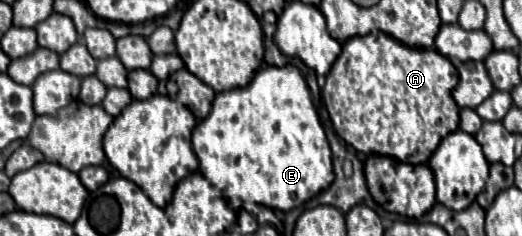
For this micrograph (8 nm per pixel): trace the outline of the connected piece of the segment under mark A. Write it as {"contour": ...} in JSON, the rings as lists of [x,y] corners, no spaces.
{"contour":[[[373,30],[369,32],[367,36],[353,36],[349,38],[345,44],[343,44],[343,50],[339,54],[339,58],[335,60],[333,68],[329,70],[327,74],[327,82],[325,82],[325,88],[323,88],[323,102],[327,106],[327,112],[331,116],[331,122],[333,122],[333,128],[335,132],[349,144],[353,146],[357,152],[363,152],[363,154],[383,154],[383,156],[393,156],[395,160],[401,160],[405,164],[425,164],[429,160],[429,156],[435,152],[437,144],[449,134],[449,132],[455,132],[459,128],[459,106],[455,104],[451,92],[453,88],[457,86],[457,70],[455,66],[451,64],[449,58],[445,58],[443,54],[439,54],[437,50],[431,50],[431,48],[409,48],[405,44],[401,44],[399,40],[391,38],[389,34],[381,32],[381,30]]]}

